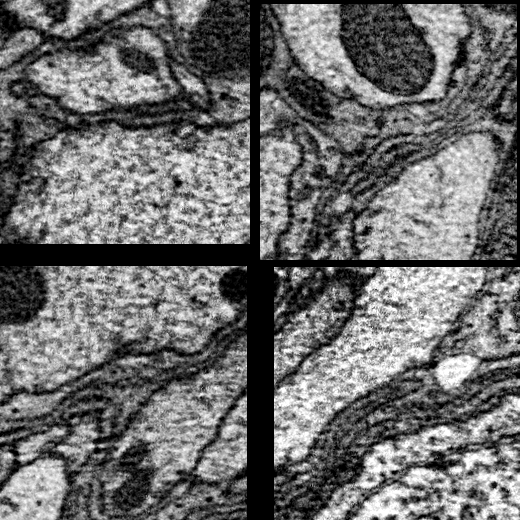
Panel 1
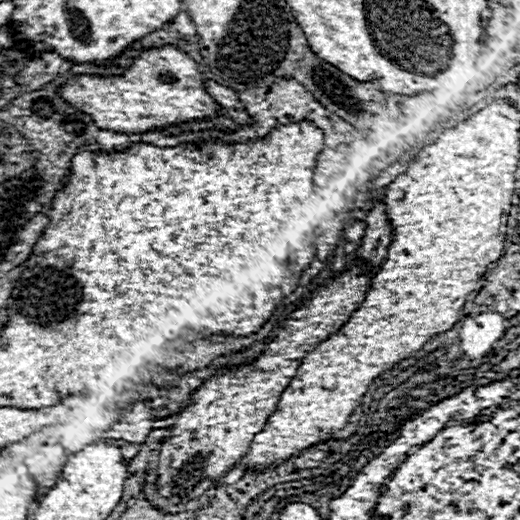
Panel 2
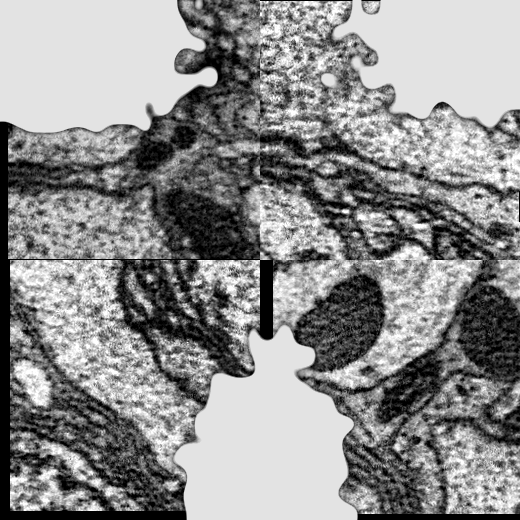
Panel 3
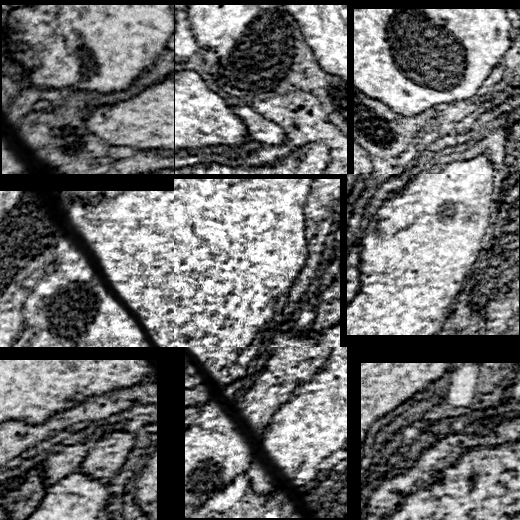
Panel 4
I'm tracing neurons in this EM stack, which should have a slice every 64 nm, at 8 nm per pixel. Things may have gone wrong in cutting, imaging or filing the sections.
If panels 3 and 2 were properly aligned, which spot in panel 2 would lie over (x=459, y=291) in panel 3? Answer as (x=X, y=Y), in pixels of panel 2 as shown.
(x=293, y=3)

